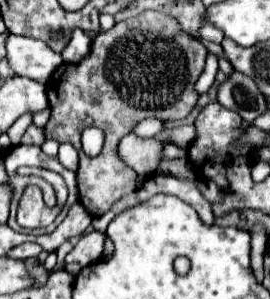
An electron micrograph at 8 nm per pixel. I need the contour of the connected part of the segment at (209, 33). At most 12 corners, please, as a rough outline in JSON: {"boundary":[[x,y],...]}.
{"boundary":[[206,23],[200,29],[200,35],[210,41],[220,41],[224,39],[222,29],[218,31],[210,23]]}

